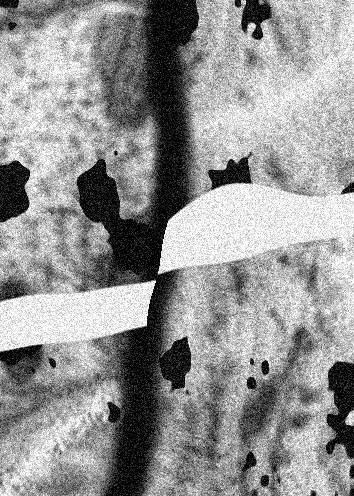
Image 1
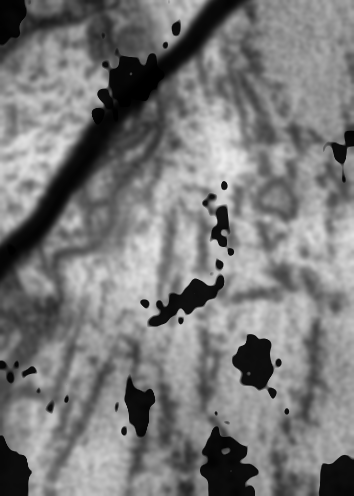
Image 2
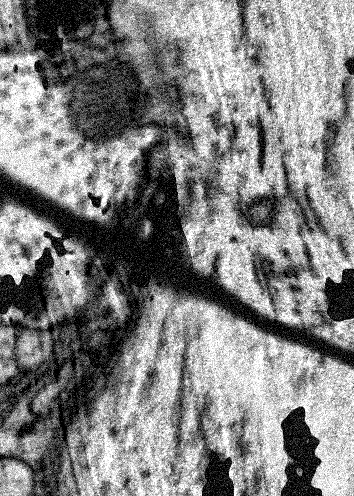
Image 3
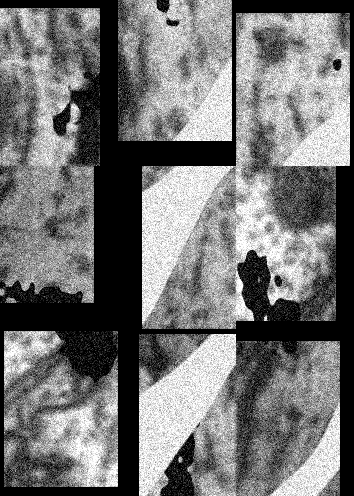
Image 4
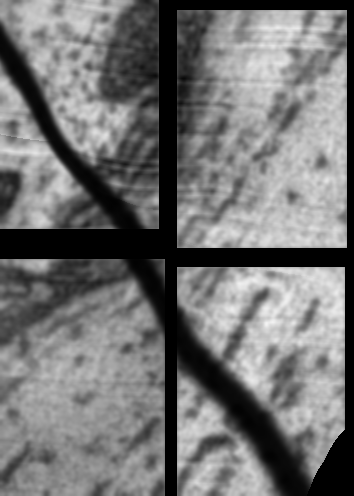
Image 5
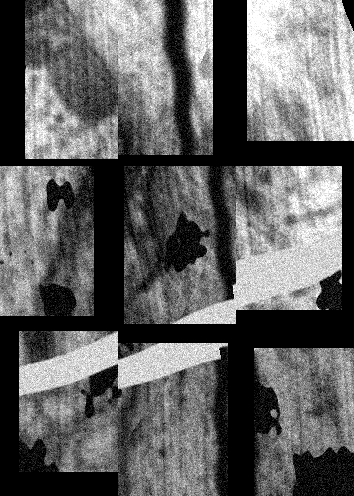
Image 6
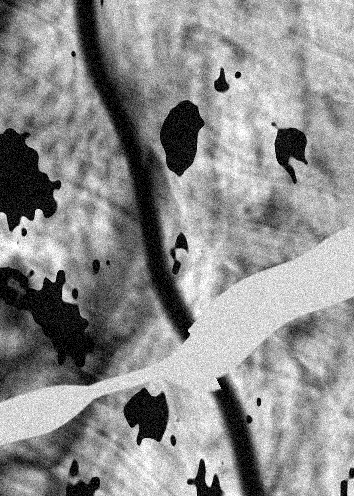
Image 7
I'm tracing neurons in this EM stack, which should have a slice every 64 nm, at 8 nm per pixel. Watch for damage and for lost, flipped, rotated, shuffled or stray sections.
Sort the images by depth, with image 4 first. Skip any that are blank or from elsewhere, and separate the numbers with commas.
4, 2, 3, 6, 7, 5, 1

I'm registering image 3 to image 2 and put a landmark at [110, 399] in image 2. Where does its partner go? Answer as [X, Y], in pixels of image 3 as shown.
[165, 426]

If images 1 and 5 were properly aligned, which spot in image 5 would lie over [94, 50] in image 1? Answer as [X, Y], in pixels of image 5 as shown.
[116, 25]

